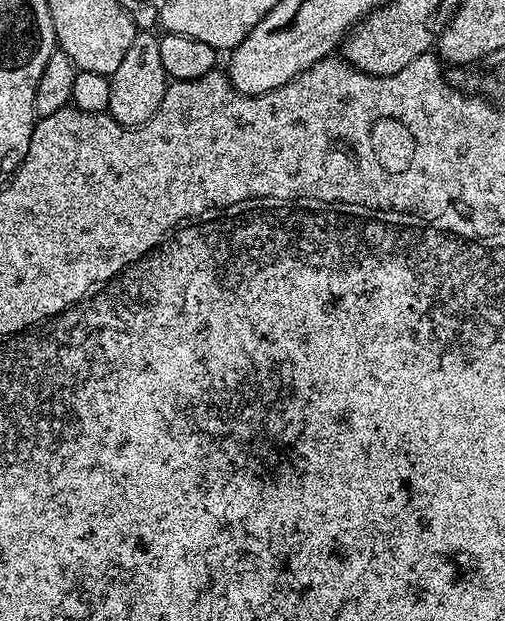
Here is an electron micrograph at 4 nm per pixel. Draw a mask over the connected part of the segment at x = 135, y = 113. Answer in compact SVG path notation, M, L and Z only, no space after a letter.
M139 32L135 40L131 40L131 48L127 48L127 56L115 68L113 74L108 75L111 84L111 100L107 111L113 118L126 128L144 126L157 114L163 104L163 96L167 85L167 75L159 57L159 37L153 32Z

